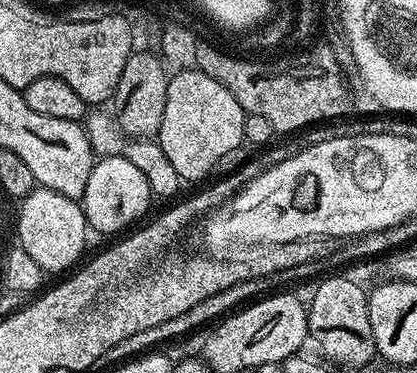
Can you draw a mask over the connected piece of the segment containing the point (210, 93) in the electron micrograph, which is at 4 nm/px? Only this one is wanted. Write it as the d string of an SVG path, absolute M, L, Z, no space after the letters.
M198 68L183 70L180 74L172 73L167 79L167 95L165 96L165 116L161 116L161 128L157 135L157 141L161 152L169 156L169 164L173 164L173 169L177 176L184 183L202 183L203 177L210 175L217 164L217 160L233 148L244 145L243 129L247 115L244 114L241 104L237 104L237 96L225 88L213 76L209 76L205 71Z

